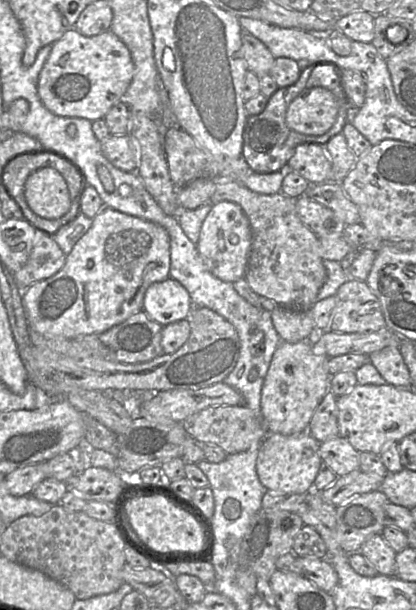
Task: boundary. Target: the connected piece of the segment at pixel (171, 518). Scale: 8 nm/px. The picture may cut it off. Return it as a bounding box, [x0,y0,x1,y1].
[125,495,210,554]

